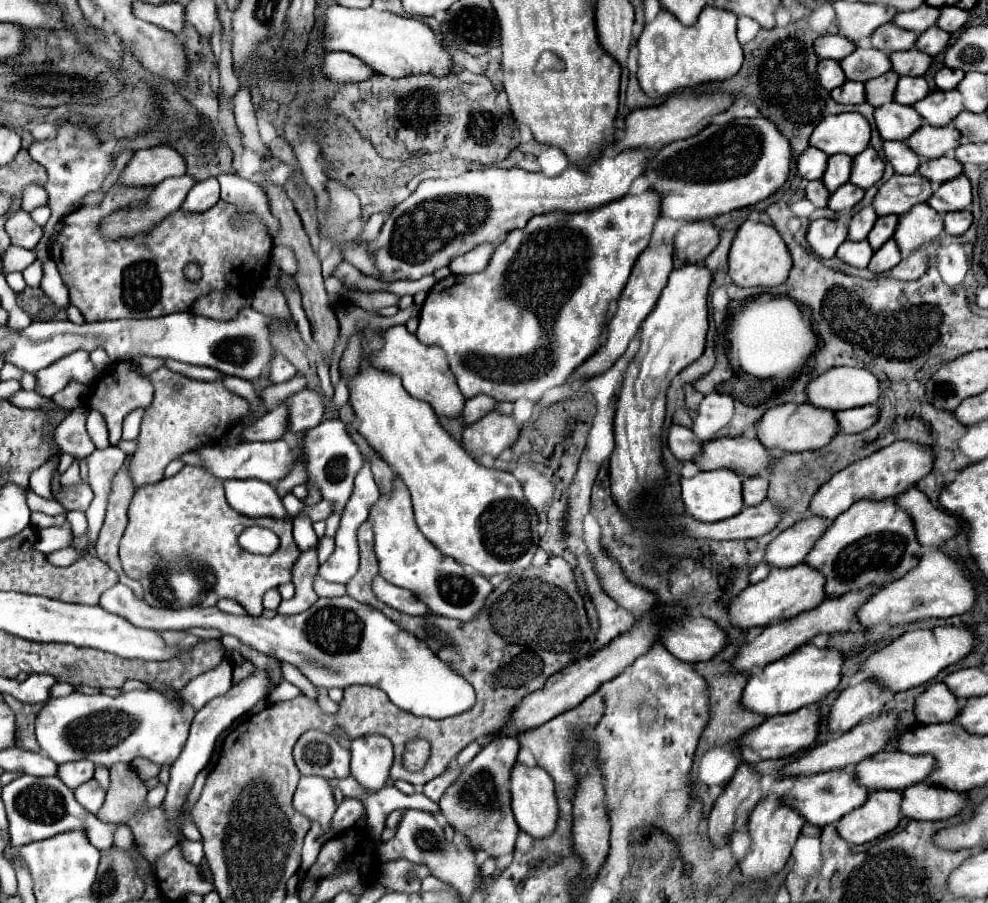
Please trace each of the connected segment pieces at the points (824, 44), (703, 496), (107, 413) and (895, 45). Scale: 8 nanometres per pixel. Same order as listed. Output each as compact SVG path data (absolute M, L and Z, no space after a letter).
M823 35L819 39L815 39L813 49L817 53L819 59L833 59L833 61L841 61L845 59L849 53L853 53L855 45L841 37L841 35Z
M717 469L717 471L699 471L691 479L681 479L681 499L687 507L687 513L705 523L721 521L735 517L743 509L743 497L741 497L741 477L733 473L731 469Z
M119 361L107 367L109 371L105 371L99 381L95 383L93 389L93 397L89 399L89 407L97 409L99 413L103 413L107 427L109 427L109 441L111 445L117 445L117 441L121 439L121 423L123 419L133 411L133 409L147 409L153 401L153 387L149 385L149 379L139 375L131 363Z
M885 23L869 37L869 41L871 41L871 47L875 47L883 53L893 53L893 51L913 49L917 35L907 31L907 29L897 27L893 23Z

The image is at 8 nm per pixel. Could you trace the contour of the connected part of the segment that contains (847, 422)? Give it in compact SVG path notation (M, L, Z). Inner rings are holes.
M863 405L863 407L857 407L857 409L847 409L847 411L841 411L841 413L835 413L835 417L837 417L839 431L861 433L877 421L877 413L879 413L877 405Z

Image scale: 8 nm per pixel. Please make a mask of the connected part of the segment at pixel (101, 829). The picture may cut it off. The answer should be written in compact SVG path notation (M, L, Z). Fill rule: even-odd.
M19 775L9 785L3 787L1 795L7 817L9 817L9 833L11 833L11 845L21 847L25 843L33 843L39 839L53 837L57 833L65 831L83 831L91 845L95 845L99 851L111 847L113 835L119 825L123 823L103 823L93 813L83 809L69 787L63 785L57 777L31 777L31 775Z

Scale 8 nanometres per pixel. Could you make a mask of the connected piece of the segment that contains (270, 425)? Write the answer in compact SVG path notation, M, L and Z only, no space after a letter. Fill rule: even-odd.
M279 405L277 409L267 411L261 419L257 419L249 427L245 427L241 431L241 439L243 441L275 441L275 439L281 439L287 433L285 417L287 417L287 409L283 405Z

